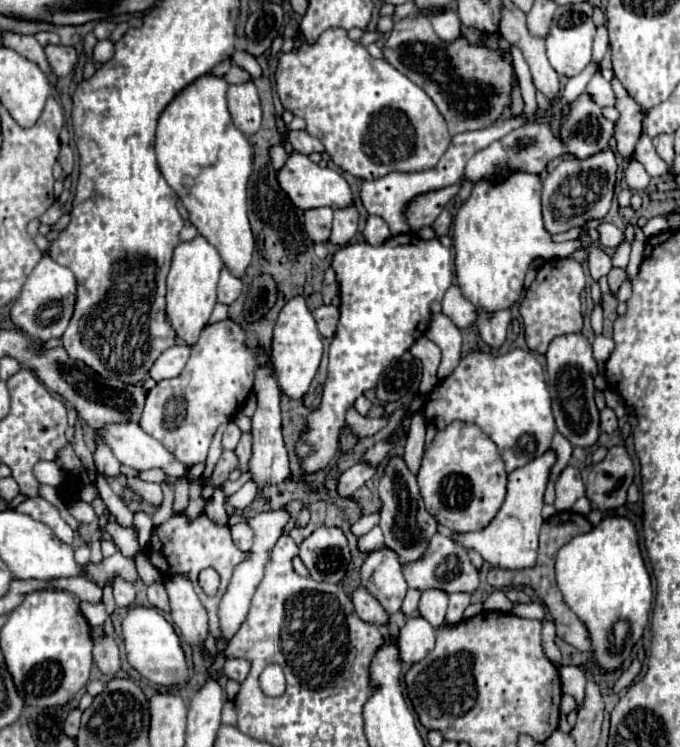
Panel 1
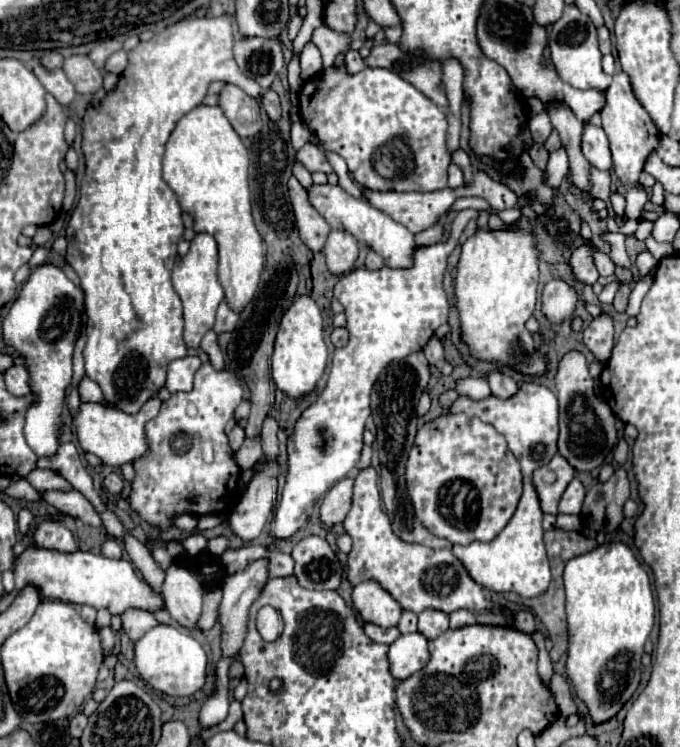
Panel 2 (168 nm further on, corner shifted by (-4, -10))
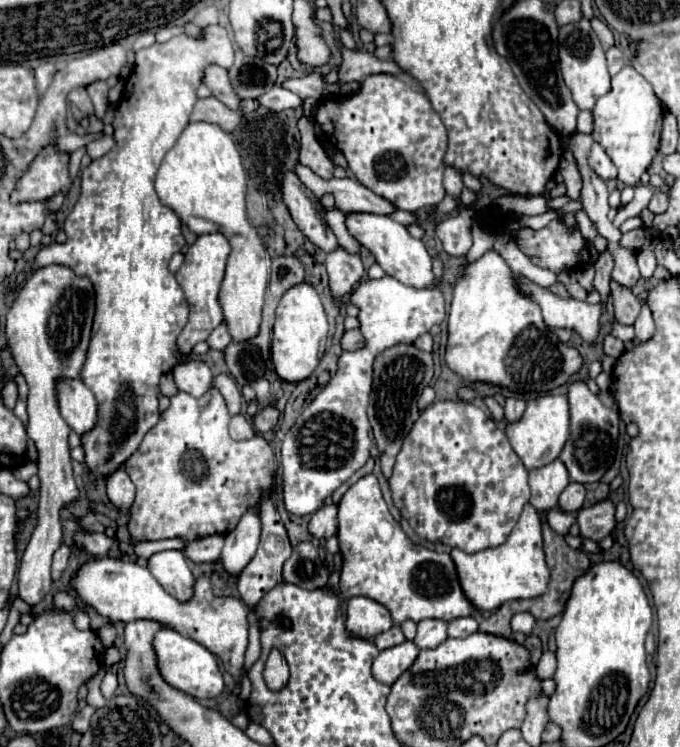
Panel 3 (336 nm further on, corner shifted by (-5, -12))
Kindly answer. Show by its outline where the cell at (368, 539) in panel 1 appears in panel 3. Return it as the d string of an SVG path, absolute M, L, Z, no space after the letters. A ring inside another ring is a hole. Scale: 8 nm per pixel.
M373 474L357 480L339 502L339 530L337 530L341 554L343 554L343 570L341 570L341 594L345 598L351 596L367 596L381 602L389 608L393 622L401 624L403 620L419 622L423 618L439 618L439 620L455 620L457 616L471 616L477 608L465 596L453 558L445 552L435 552L413 544L401 526L391 516L383 496L379 482ZM379 522L389 522L393 532L387 540L377 536Z

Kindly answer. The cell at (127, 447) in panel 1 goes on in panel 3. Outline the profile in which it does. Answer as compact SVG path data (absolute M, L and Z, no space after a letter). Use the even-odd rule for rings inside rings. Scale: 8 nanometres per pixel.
M61 380L57 384L57 398L61 416L79 436L91 432L97 426L99 404L95 394L83 384L83 380Z

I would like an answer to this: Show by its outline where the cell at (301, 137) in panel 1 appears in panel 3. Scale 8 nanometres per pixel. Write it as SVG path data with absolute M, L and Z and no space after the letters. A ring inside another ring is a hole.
M303 114L297 120L297 130L301 136L301 150L299 150L299 162L307 168L311 168L317 176L321 176L323 180L333 178L333 164L325 152L325 148L321 146L321 142L317 140L315 134L315 126L313 120Z

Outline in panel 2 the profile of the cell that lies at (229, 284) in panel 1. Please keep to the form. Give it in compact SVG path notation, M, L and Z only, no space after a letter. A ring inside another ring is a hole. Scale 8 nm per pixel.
M222 302L222 304L218 306L218 314L216 314L216 322L214 322L214 332L216 332L216 334L232 332L234 326L236 326L236 322L238 322L238 318L240 318L240 316L238 316L236 312L232 312L226 302Z

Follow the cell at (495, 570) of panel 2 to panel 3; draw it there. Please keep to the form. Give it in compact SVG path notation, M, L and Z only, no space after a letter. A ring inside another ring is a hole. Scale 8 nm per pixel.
M525 504L519 522L501 546L485 548L475 554L467 554L459 548L453 548L451 556L457 564L461 586L469 600L473 600L477 610L495 610L503 602L519 598L537 598L547 592L551 570L543 554L541 518L531 504Z

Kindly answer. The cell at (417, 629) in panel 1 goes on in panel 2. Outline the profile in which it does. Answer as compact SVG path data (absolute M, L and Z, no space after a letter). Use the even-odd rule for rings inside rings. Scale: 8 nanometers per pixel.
M402 634L388 648L388 664L394 680L404 680L418 672L430 658L428 640L420 634Z

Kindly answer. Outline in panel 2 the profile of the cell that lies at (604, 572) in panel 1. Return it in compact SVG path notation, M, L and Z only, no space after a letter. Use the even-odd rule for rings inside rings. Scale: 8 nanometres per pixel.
M616 542L572 558L564 568L564 588L570 640L566 676L576 696L588 706L592 722L602 724L622 710L642 678L640 658L656 612L650 578L632 550Z

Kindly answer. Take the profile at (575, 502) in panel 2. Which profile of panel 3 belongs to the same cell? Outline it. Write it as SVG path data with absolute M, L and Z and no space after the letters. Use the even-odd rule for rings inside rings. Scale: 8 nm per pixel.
M571 482L559 496L559 508L563 512L575 514L583 506L583 500L585 500L585 486Z

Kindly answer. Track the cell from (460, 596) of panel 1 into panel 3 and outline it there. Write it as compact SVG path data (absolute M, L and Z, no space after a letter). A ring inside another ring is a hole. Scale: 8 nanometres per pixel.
M463 616L463 618L455 618L449 622L447 634L453 638L465 638L469 634L477 632L477 620L473 616Z

